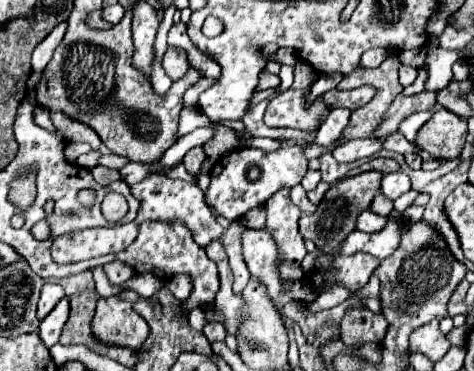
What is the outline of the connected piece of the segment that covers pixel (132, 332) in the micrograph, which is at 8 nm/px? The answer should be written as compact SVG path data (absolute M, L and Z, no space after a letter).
M119 296L99 298L93 318L93 334L105 344L139 350L149 336L147 322L133 310L133 302Z

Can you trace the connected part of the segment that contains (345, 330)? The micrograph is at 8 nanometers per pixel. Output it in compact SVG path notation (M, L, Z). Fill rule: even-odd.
M349 308L341 320L341 340L355 348L361 342L381 342L387 334L387 320L367 308Z

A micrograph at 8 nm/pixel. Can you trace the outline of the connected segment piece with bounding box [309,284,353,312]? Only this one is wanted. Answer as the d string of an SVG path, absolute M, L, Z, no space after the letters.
M335 284L335 286L327 288L327 290L321 290L321 292L319 292L319 296L317 296L317 300L309 304L309 310L311 310L311 312L329 310L329 308L333 308L333 306L337 306L337 304L345 302L345 300L347 300L347 298L351 298L351 296L353 296L353 294L351 294L345 286Z

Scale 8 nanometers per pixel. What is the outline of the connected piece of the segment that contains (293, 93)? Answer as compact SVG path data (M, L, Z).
M297 60L295 64L295 80L291 84L291 88L283 94L277 94L267 110L265 110L265 124L271 128L297 128L297 130L305 130L309 134L317 132L319 124L327 118L329 108L323 104L321 98L317 98L309 108L305 108L307 96L309 96L309 88L315 82L315 72L313 68L303 62Z

